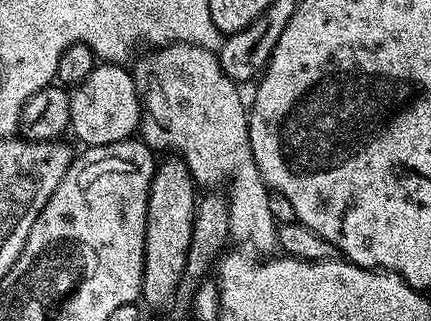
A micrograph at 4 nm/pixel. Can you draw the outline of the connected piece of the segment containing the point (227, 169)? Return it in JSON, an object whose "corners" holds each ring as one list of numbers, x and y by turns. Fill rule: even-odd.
{"corners":[[166,44,163,46,153,47,144,57,141,55,135,61,136,69,131,69,131,76,136,80,136,86,140,90,140,126,138,129,139,139,143,140,149,148,159,150,159,148,172,148,173,153,179,154,185,160,189,168,198,170,198,180,201,185,212,184,208,186,220,186,220,183,228,184,226,187,226,195,228,197,228,210,230,212,230,230,228,231,229,237,233,241,235,239,237,245,243,246,245,249,251,250,256,254,272,254,277,251,278,245,276,242,276,229,278,227,274,214,270,214,270,198,268,193,270,191,267,184,265,184,262,174,258,170,258,166,254,162,254,154,250,150,250,134,248,133,248,113,249,109,246,107,246,100,240,97,237,81,231,80,228,75,222,70,220,65,220,57,217,53,199,48,196,44]]}

